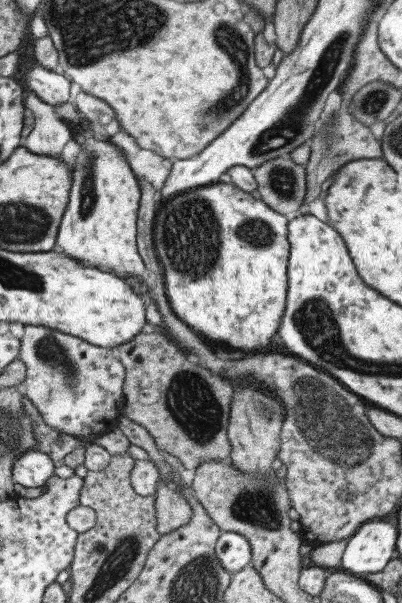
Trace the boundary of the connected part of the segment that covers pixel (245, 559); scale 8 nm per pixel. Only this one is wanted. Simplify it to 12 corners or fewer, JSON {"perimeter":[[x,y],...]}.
{"perimeter":[[231,531],[221,532],[215,553],[232,574],[250,565],[251,546]]}

